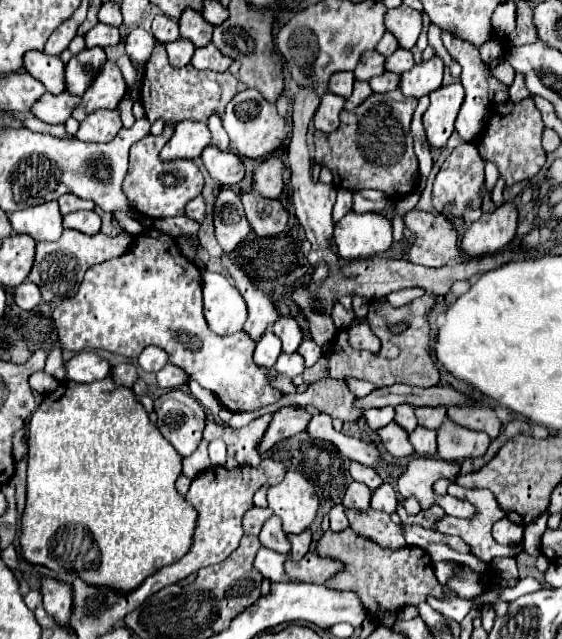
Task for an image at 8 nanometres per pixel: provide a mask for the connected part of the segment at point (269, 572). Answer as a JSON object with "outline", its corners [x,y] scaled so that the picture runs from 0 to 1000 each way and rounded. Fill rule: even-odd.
{"outline":[[[464,854],[461,864],[457,864],[457,870],[454,870],[454,892],[461,892],[482,911],[514,908],[511,898],[504,895],[504,879],[507,879],[504,867],[482,864],[482,861],[475,861],[475,858]]]}

